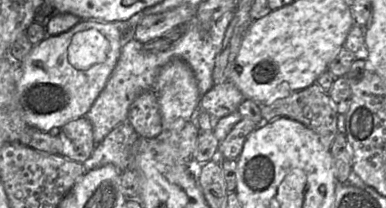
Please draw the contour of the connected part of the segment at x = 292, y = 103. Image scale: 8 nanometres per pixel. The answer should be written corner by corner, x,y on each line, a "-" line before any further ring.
317,83
277,99
272,104
260,105
260,109
264,121
286,117
302,123
316,133
329,150
339,133
338,113
332,99

